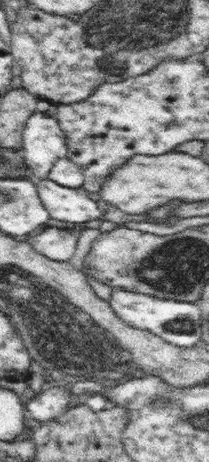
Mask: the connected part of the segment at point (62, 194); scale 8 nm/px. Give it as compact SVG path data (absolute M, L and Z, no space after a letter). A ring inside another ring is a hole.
M51 180L37 181L40 200L52 219L66 223L88 223L100 219L104 211L98 207L97 196L80 187L64 187Z

